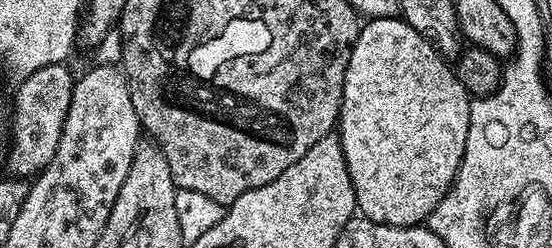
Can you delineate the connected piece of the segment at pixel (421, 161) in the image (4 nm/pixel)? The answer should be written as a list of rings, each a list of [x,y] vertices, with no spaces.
[[[400,16],[375,17],[362,24],[355,47],[351,51],[351,63],[347,63],[347,75],[343,83],[343,99],[339,118],[339,136],[343,155],[347,159],[347,171],[351,175],[351,183],[355,187],[355,199],[360,216],[367,221],[380,225],[419,225],[428,222],[431,211],[443,199],[443,195],[452,187],[455,175],[459,171],[459,163],[463,159],[463,151],[467,147],[467,127],[471,119],[470,96],[463,83],[457,78],[454,66],[433,46],[432,43],[415,27],[411,27]]]

